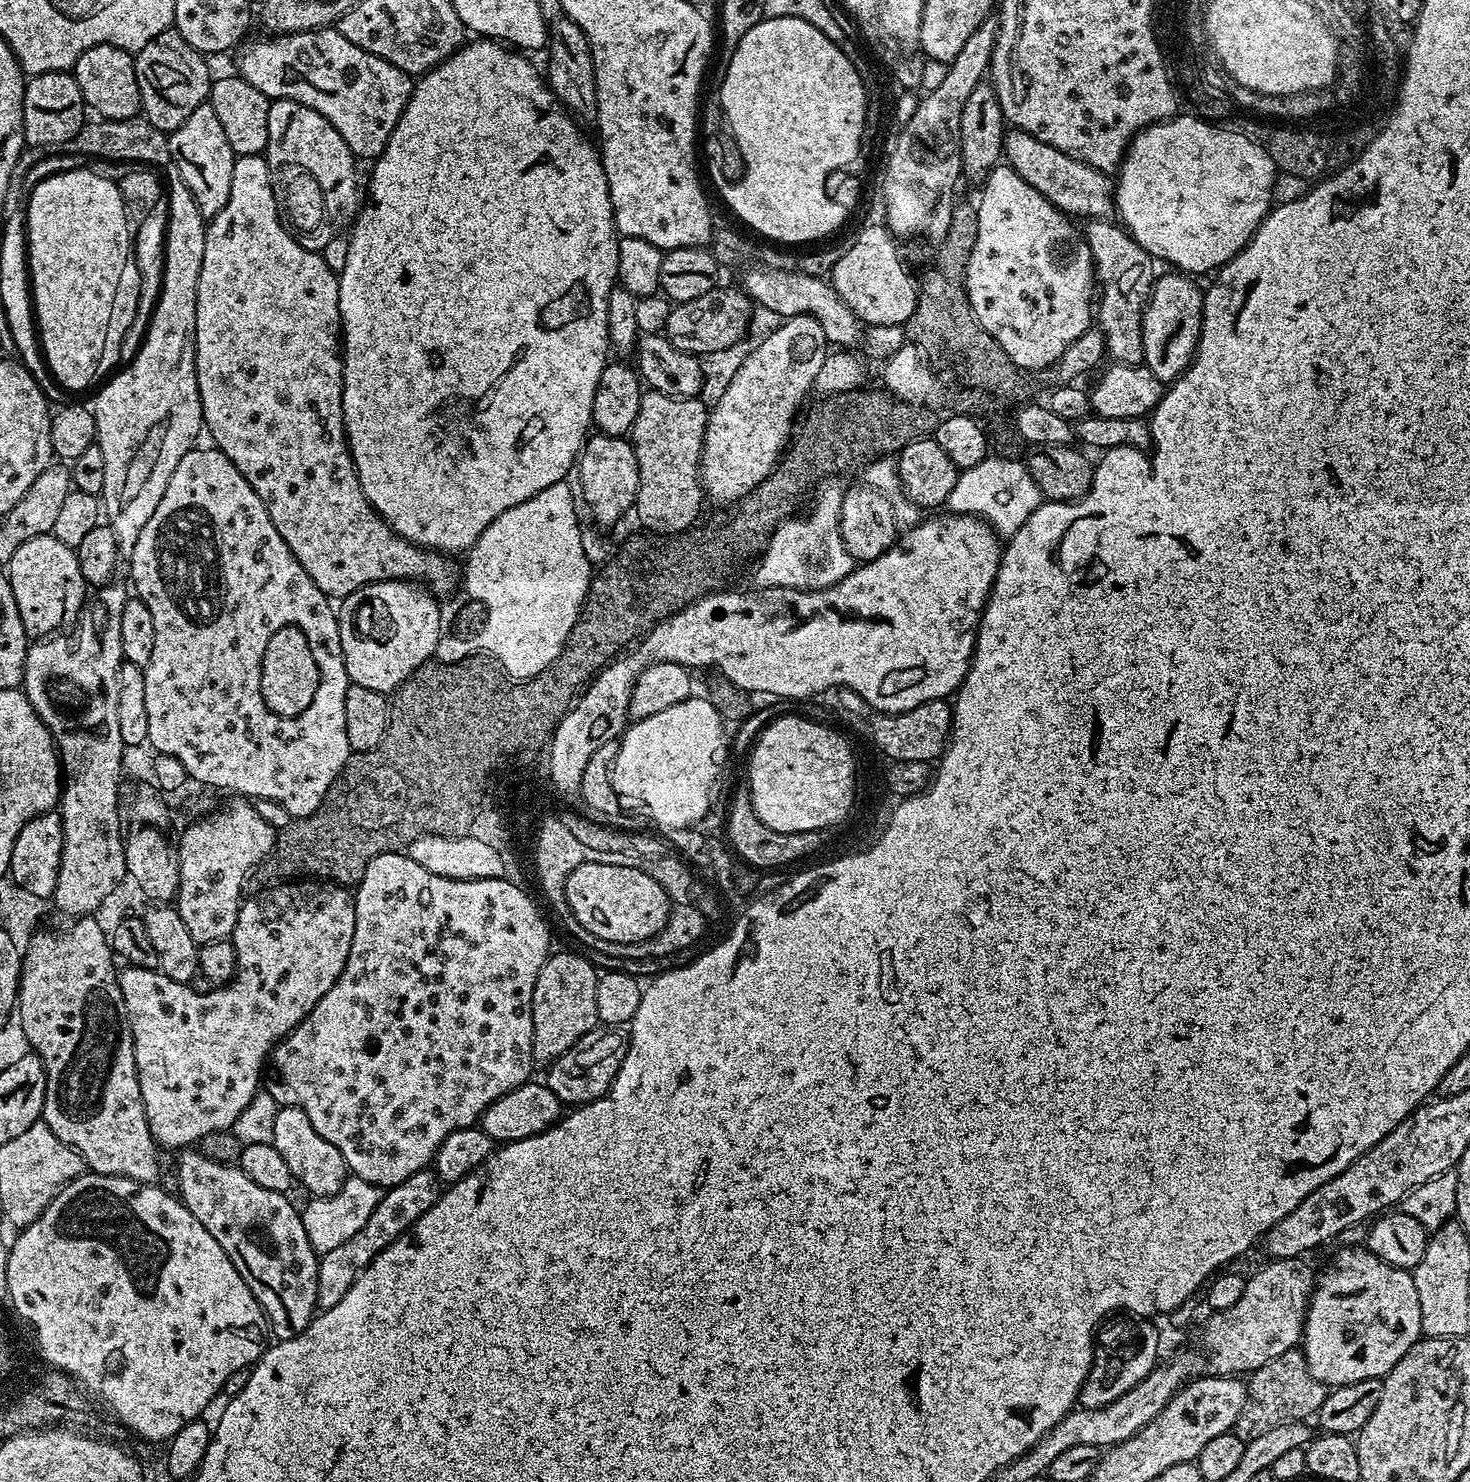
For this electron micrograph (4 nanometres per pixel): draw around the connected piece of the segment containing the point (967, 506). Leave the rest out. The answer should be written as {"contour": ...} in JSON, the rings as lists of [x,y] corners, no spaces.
{"contour":[[[990,454],[978,462],[978,466],[961,471],[958,482],[954,482],[954,490],[950,490],[946,508],[952,514],[985,520],[997,536],[1010,538],[1028,521],[1041,502],[1038,486],[1034,478],[1030,478],[1030,470],[1023,459],[1011,460],[1008,456]]]}

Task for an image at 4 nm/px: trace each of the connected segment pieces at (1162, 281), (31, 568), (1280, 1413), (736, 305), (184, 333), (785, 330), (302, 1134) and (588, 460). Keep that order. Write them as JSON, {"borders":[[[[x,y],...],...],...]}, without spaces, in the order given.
{"borders":[[[[1176,270],[1169,273],[1169,276],[1157,275],[1152,293],[1148,295],[1148,303],[1144,306],[1141,326],[1142,364],[1165,386],[1171,385],[1192,365],[1204,313],[1204,292],[1192,281],[1195,279]]],[[[51,534],[30,538],[18,546],[14,558],[6,565],[10,590],[14,590],[14,602],[18,602],[18,614],[29,637],[44,638],[64,624],[67,616],[75,617],[86,603],[86,585],[78,566],[75,548],[58,542]]],[[[1293,1350],[1266,1362],[1247,1377],[1248,1404],[1235,1426],[1236,1437],[1245,1442],[1258,1438],[1275,1424],[1304,1422],[1315,1417],[1317,1410],[1329,1394],[1329,1389],[1310,1374],[1303,1351]]],[[[739,287],[712,288],[702,298],[694,298],[685,304],[676,304],[666,318],[663,335],[678,350],[701,354],[700,352],[724,352],[732,348],[748,332],[748,319],[752,316],[754,305],[748,295]]],[[[169,167],[168,180],[166,176],[166,195],[168,198],[168,231],[164,233],[164,275],[160,277],[160,297],[156,299],[156,306],[152,310],[152,319],[148,322],[148,330],[144,334],[140,348],[136,352],[136,357],[124,369],[113,375],[107,381],[108,385],[96,396],[96,401],[91,401],[90,407],[96,419],[96,443],[102,450],[102,458],[106,469],[106,482],[102,493],[102,512],[106,517],[107,527],[112,529],[116,536],[116,543],[120,546],[121,553],[131,553],[134,542],[138,542],[138,534],[142,534],[142,526],[150,522],[150,517],[154,515],[154,509],[158,507],[158,502],[162,502],[162,494],[166,494],[166,482],[170,482],[170,474],[174,474],[174,466],[182,462],[182,454],[189,452],[197,443],[196,440],[202,436],[204,428],[204,415],[202,414],[202,402],[198,394],[198,382],[196,381],[196,299],[198,298],[198,274],[202,274],[202,254],[206,250],[206,218],[198,210],[186,182],[178,174],[178,170]]],[[[791,316],[779,324],[782,325],[745,356],[718,402],[713,403],[709,411],[703,454],[700,456],[700,479],[701,487],[710,500],[737,503],[769,476],[789,443],[794,418],[808,392],[813,391],[818,372],[828,355],[825,331],[815,316]]],[[[280,1107],[278,1119],[274,1121],[272,1144],[278,1150],[278,1154],[286,1158],[286,1166],[290,1166],[293,1181],[299,1187],[301,1184],[306,1191],[312,1192],[308,1194],[313,1197],[338,1194],[338,1190],[342,1190],[345,1180],[350,1175],[342,1154],[338,1154],[338,1150],[330,1146],[330,1142],[326,1142],[326,1138],[322,1138],[318,1130],[314,1130],[310,1118],[306,1118],[306,1114],[297,1108]]],[[[589,435],[579,457],[582,492],[588,512],[600,524],[616,524],[633,511],[638,494],[638,462],[631,443],[624,436]]]]}

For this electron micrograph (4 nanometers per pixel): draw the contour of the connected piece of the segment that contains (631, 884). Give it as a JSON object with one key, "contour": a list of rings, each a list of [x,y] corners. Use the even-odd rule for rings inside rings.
{"contour":[[[583,864],[566,882],[566,902],[572,907],[575,923],[610,942],[642,942],[666,926],[670,899],[650,874],[624,865]]]}

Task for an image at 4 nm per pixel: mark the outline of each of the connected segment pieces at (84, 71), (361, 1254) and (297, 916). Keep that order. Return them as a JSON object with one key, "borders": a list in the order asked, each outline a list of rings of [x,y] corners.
{"borders":[[[[99,44],[76,59],[74,75],[82,90],[82,98],[97,117],[106,120],[135,120],[141,115],[138,74],[133,53],[118,46]]],[[[432,1170],[410,1174],[410,1178],[406,1178],[406,1182],[387,1189],[381,1195],[378,1206],[374,1206],[374,1214],[370,1214],[366,1226],[362,1226],[362,1230],[358,1230],[358,1234],[354,1234],[354,1238],[342,1242],[342,1246],[325,1252],[319,1257],[317,1305],[321,1309],[338,1306],[338,1302],[344,1297],[346,1290],[350,1290],[350,1286],[354,1286],[354,1282],[370,1266],[372,1259],[382,1250],[386,1250],[386,1246],[390,1246],[390,1242],[397,1240],[411,1224],[418,1222],[418,1218],[422,1218],[422,1214],[426,1214],[426,1210],[430,1210],[430,1206],[434,1206],[438,1202],[441,1191],[441,1181]]],[[[304,878],[299,882],[277,882],[261,891],[260,896],[253,900],[245,899],[240,906],[236,929],[230,937],[232,945],[236,947],[236,975],[223,986],[216,986],[208,994],[194,994],[189,985],[174,982],[174,978],[166,978],[166,974],[155,968],[125,967],[119,973],[120,989],[124,991],[124,1001],[128,1011],[128,1024],[132,1027],[132,1041],[134,1042],[134,1058],[138,1070],[138,1082],[142,1090],[142,1102],[146,1110],[148,1125],[157,1145],[175,1150],[184,1150],[195,1145],[203,1136],[210,1136],[218,1131],[229,1131],[233,1122],[250,1106],[250,1098],[261,1091],[262,1077],[266,1072],[273,1048],[284,1039],[288,1033],[297,1028],[308,1017],[310,1010],[318,1006],[318,1002],[334,986],[334,982],[342,974],[348,961],[348,955],[354,942],[354,918],[356,917],[356,901],[353,893],[347,887],[331,882],[321,882],[315,878]]]]}

